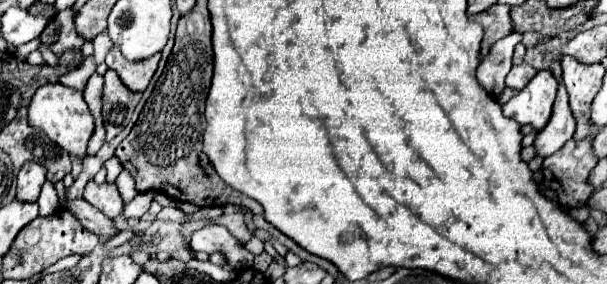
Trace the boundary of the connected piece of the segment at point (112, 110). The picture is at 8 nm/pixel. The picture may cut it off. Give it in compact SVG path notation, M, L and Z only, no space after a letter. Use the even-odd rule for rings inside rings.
M107 69L103 85L103 121L107 129L105 141L111 141L117 133L123 131L139 99L141 93L133 93L131 89L127 89L119 79L119 75L113 69Z

